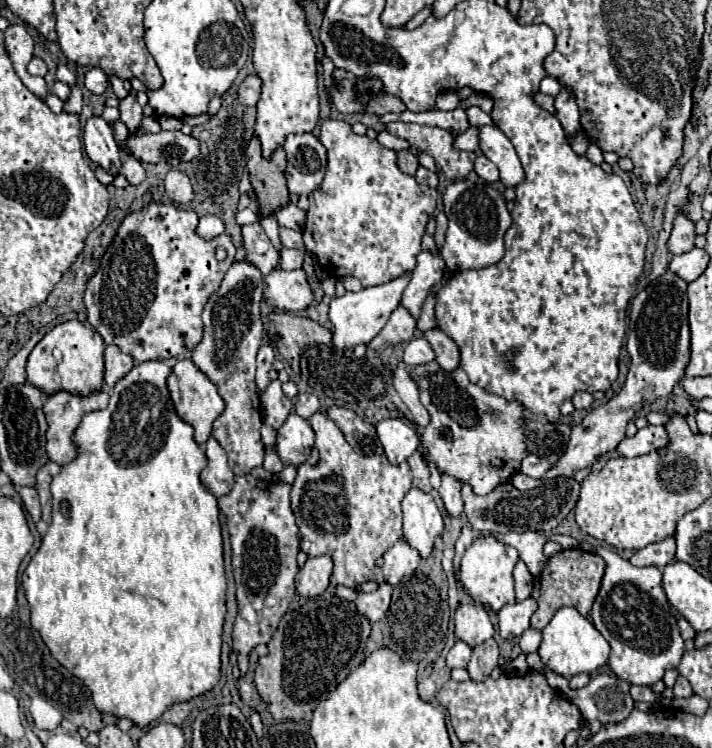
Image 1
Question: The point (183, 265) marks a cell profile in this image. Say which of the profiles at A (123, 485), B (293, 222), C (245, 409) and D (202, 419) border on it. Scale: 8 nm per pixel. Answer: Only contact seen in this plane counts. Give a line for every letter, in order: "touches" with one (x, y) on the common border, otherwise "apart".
A: touches (152, 360)
B: apart
C: touches (203, 309)
D: touches (181, 357)

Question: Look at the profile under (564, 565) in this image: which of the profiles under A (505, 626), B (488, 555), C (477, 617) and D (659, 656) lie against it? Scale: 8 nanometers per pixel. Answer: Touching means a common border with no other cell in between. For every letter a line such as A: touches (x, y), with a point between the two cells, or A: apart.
A: touches (533, 613)
B: apart
C: apart
D: touches (601, 577)

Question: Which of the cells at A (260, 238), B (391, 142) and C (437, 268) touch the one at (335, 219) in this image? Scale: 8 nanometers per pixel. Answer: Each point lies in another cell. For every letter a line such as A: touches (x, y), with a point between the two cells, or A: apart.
A: apart
B: touches (385, 146)
C: touches (416, 262)

